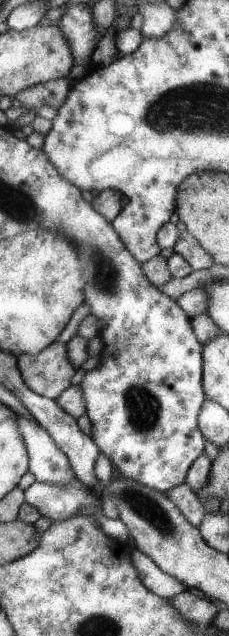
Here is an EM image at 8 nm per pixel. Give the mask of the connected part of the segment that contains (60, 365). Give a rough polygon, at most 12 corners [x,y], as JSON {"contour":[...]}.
{"contour":[[57,339],[35,355],[16,356],[32,392],[54,400],[74,366]]}

